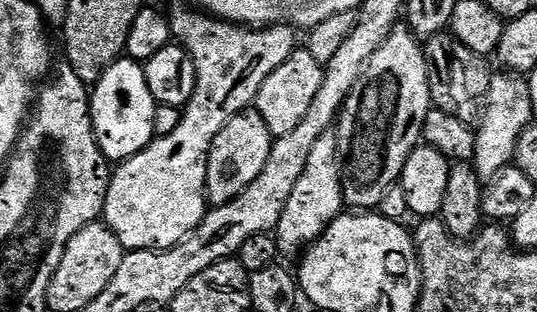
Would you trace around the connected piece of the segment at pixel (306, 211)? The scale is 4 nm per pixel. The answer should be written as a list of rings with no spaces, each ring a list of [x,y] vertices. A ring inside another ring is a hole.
[[[334,131],[321,134],[313,145],[313,151],[309,153],[309,162],[305,162],[305,174],[301,174],[297,186],[293,186],[293,194],[289,194],[289,202],[285,202],[285,210],[281,210],[279,224],[274,230],[275,241],[280,253],[284,257],[298,257],[311,243],[321,238],[321,234],[338,216],[344,215],[345,205],[343,203],[343,169],[341,167],[341,144],[335,137]]]

